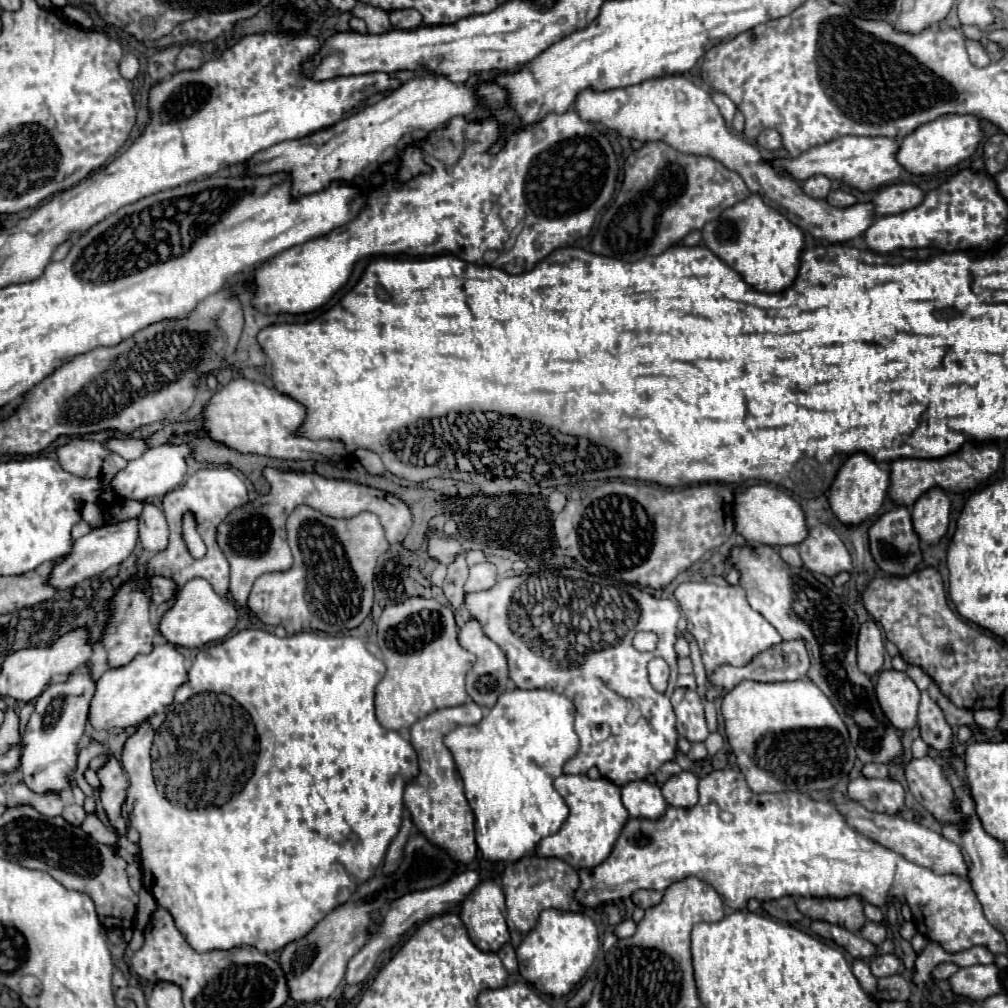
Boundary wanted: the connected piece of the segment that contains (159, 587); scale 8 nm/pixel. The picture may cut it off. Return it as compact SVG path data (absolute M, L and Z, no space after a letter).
M153 576L153 578L149 578L149 584L153 588L153 604L157 604L157 606L171 600L177 594L177 582L173 582L171 578Z

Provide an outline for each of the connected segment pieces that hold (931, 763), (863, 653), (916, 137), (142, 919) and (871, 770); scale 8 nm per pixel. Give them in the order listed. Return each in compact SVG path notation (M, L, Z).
M929 756L919 760L913 758L903 764L903 770L911 794L927 812L931 812L939 822L953 822L959 818L959 812L951 812L953 792L949 780L943 776L941 762Z
M867 620L865 624L861 624L857 638L859 670L867 676L873 676L883 668L883 658L885 658L885 646L883 646L881 630L873 620Z
M949 114L939 116L933 122L923 124L923 128L917 128L911 136L905 136L899 148L899 164L907 168L911 174L935 174L943 172L965 158L973 156L979 142L983 140L983 130L977 116L971 114Z
M140 890L139 897L141 900L137 907L134 925L136 929L144 930L147 924L149 924L151 914L157 908L157 902L155 902L155 898L147 890Z
M867 764L863 768L863 776L867 778L889 778L889 768L885 764Z

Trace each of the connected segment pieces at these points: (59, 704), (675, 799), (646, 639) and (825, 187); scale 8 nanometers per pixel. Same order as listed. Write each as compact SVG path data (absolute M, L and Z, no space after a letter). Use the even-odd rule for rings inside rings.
M87 666L81 672L71 674L67 682L51 684L43 690L43 694L35 702L35 710L21 734L21 758L19 770L23 774L23 782L29 790L37 794L53 792L61 794L63 790L75 786L71 774L77 770L77 752L79 742L87 724L89 702L95 692L95 680Z
M681 772L671 776L663 786L663 796L669 806L691 806L697 804L697 782L699 778L693 772Z
M641 632L641 636L633 638L633 646L641 652L653 652L657 646L657 634L653 632Z
M811 176L805 184L803 184L803 192L811 198L827 198L831 190L831 180L827 176Z

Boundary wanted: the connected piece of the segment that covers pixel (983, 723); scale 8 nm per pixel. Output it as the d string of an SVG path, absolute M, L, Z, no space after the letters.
M1001 706L999 708L983 708L983 710L975 712L975 722L985 730L995 728L999 718L1001 718Z

